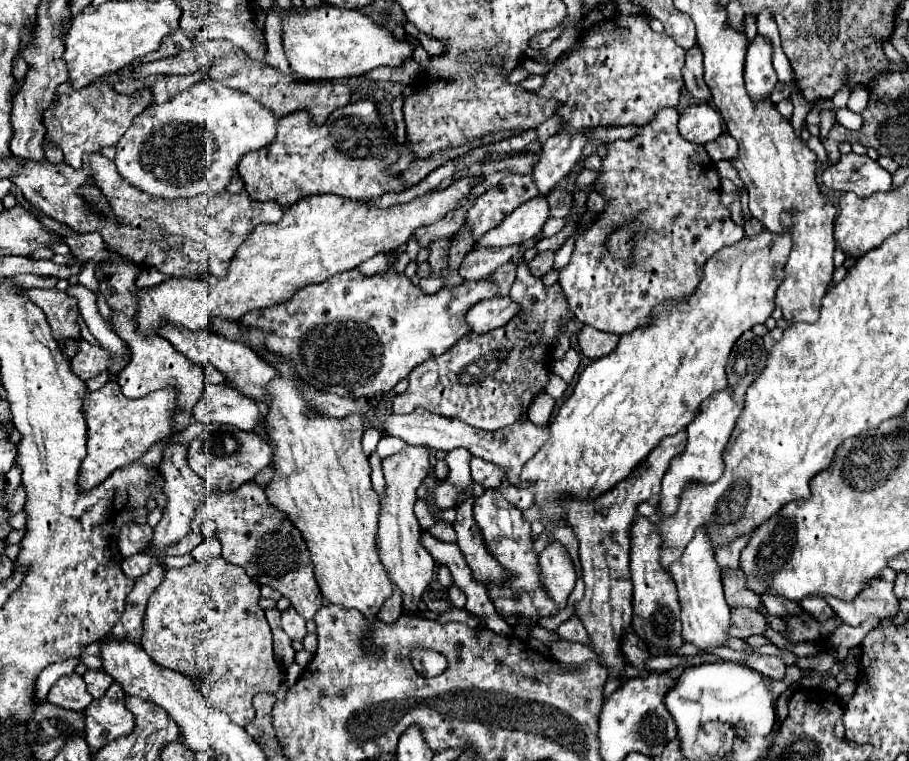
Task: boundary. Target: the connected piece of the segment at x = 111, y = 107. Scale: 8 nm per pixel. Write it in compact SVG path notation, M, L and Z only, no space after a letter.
M67 81L57 87L51 105L43 111L45 143L51 147L59 147L65 153L65 163L73 169L81 169L85 153L99 153L103 147L117 145L117 141L129 129L131 121L141 115L149 103L149 89L141 89L133 95L121 95L111 85L99 81L75 91Z

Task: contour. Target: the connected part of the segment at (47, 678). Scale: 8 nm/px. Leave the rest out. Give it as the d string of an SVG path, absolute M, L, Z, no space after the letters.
M67 659L67 661L53 663L53 665L45 667L45 669L41 671L39 679L37 679L37 695L35 695L35 697L37 697L39 701L45 701L45 695L49 693L51 685L53 685L59 677L63 677L63 675L67 675L67 673L73 673L79 663L81 663L81 659Z

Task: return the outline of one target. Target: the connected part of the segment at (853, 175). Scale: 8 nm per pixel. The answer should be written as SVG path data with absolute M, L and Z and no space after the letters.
M847 153L839 159L839 163L829 165L821 179L829 189L841 193L853 191L859 197L869 197L875 191L887 191L891 187L893 175L867 155Z

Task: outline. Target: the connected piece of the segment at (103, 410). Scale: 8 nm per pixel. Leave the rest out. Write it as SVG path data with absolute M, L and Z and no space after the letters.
M109 381L99 391L85 397L85 413L89 421L89 445L87 457L81 463L79 485L81 489L93 489L103 483L115 469L143 457L149 447L175 431L175 411L177 411L177 389L165 387L149 393L141 399L129 399L121 393L117 381Z

